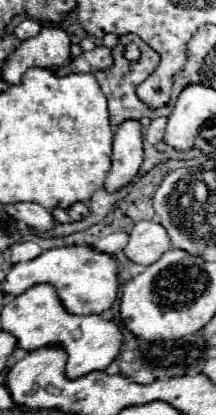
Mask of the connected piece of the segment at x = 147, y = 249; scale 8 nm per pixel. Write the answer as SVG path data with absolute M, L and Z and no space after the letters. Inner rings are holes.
M138 222L130 232L130 240L124 248L124 254L130 262L150 266L156 262L172 244L168 242L168 234L158 222Z

